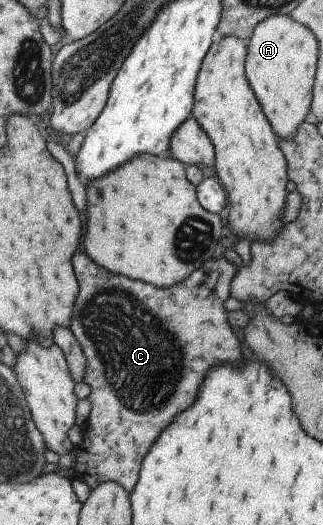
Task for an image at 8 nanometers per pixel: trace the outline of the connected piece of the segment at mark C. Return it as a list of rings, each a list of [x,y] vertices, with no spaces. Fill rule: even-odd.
[[[78,250],[72,256],[72,268],[80,290],[72,306],[68,328],[85,358],[82,382],[90,387],[87,396],[90,410],[82,423],[86,424],[86,430],[82,431],[82,444],[72,445],[72,449],[84,450],[88,458],[76,458],[74,454],[75,467],[71,470],[90,489],[100,481],[114,481],[130,492],[136,482],[140,458],[148,452],[148,446],[156,440],[156,434],[172,420],[176,410],[192,402],[200,372],[214,362],[240,362],[238,338],[230,330],[222,306],[222,301],[229,296],[230,282],[240,267],[217,253],[212,260],[196,268],[188,278],[170,288],[156,288],[146,282],[134,282],[130,278],[106,272]],[[182,372],[186,372],[186,376],[188,372],[196,372],[192,374],[192,384],[186,388],[186,392],[172,388],[172,382]]]

